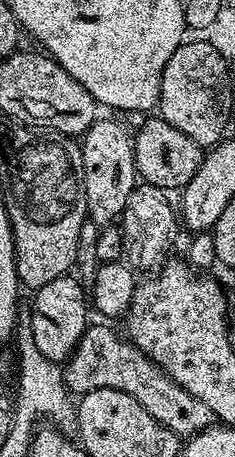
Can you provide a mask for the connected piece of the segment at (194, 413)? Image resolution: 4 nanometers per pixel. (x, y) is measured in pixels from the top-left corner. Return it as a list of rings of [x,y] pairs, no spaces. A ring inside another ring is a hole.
[[[89,324],[62,369],[64,385],[73,395],[83,396],[102,388],[126,392],[134,396],[134,400],[138,400],[138,404],[142,404],[158,424],[170,428],[170,432],[181,439],[192,439],[217,421],[216,414],[210,412],[198,396],[190,396],[186,388],[176,383],[161,366],[154,365],[133,342],[121,335],[119,338],[108,326]]]

